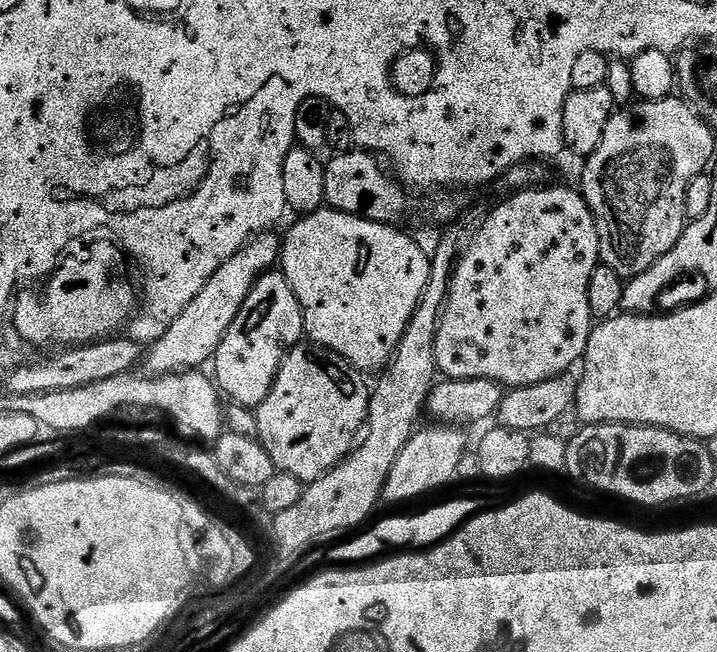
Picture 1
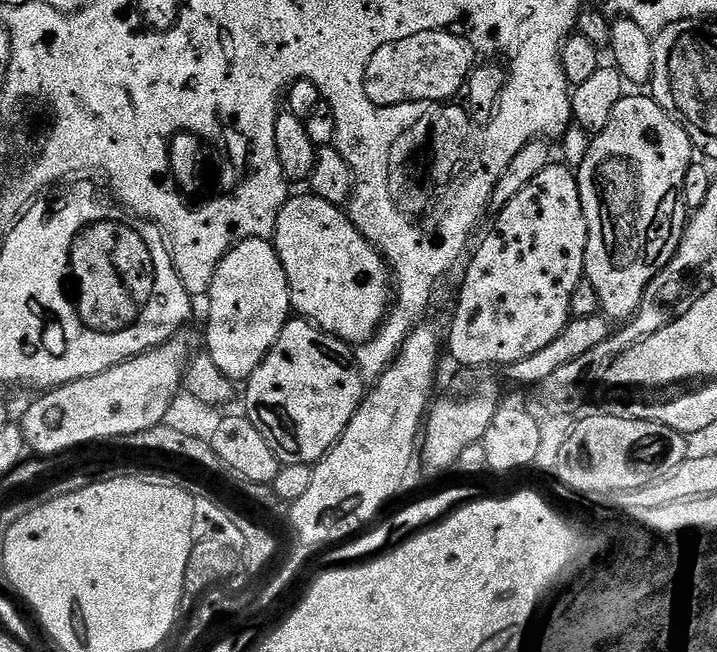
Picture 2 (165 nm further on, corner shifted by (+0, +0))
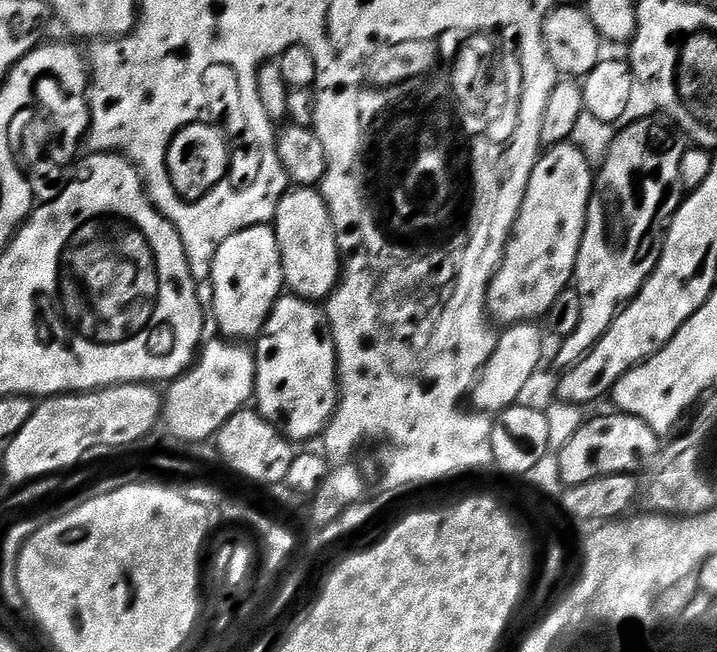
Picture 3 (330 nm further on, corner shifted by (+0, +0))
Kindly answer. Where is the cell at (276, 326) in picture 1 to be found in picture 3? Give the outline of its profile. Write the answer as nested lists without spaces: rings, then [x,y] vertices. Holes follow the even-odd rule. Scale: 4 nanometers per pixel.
[[[255,224],[226,238],[214,254],[211,284],[210,312],[216,315],[219,335],[237,342],[248,342],[248,339],[251,341],[259,337],[270,310],[286,288],[275,227],[272,224]]]

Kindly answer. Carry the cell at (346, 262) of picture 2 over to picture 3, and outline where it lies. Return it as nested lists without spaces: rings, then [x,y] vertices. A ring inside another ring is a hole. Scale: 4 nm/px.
[[[299,186],[285,191],[276,206],[274,227],[282,254],[282,270],[287,291],[313,302],[327,301],[342,280],[342,253],[336,245],[336,231],[324,197],[316,188]]]

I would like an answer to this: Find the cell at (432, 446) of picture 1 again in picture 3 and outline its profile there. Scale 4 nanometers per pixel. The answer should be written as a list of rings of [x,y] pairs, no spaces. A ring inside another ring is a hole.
[[[536,322],[507,325],[499,333],[494,354],[476,377],[470,393],[470,404],[475,411],[485,414],[499,414],[505,408],[511,408],[521,399],[524,387],[532,380],[532,375],[540,368],[544,360],[544,336],[541,325]]]

